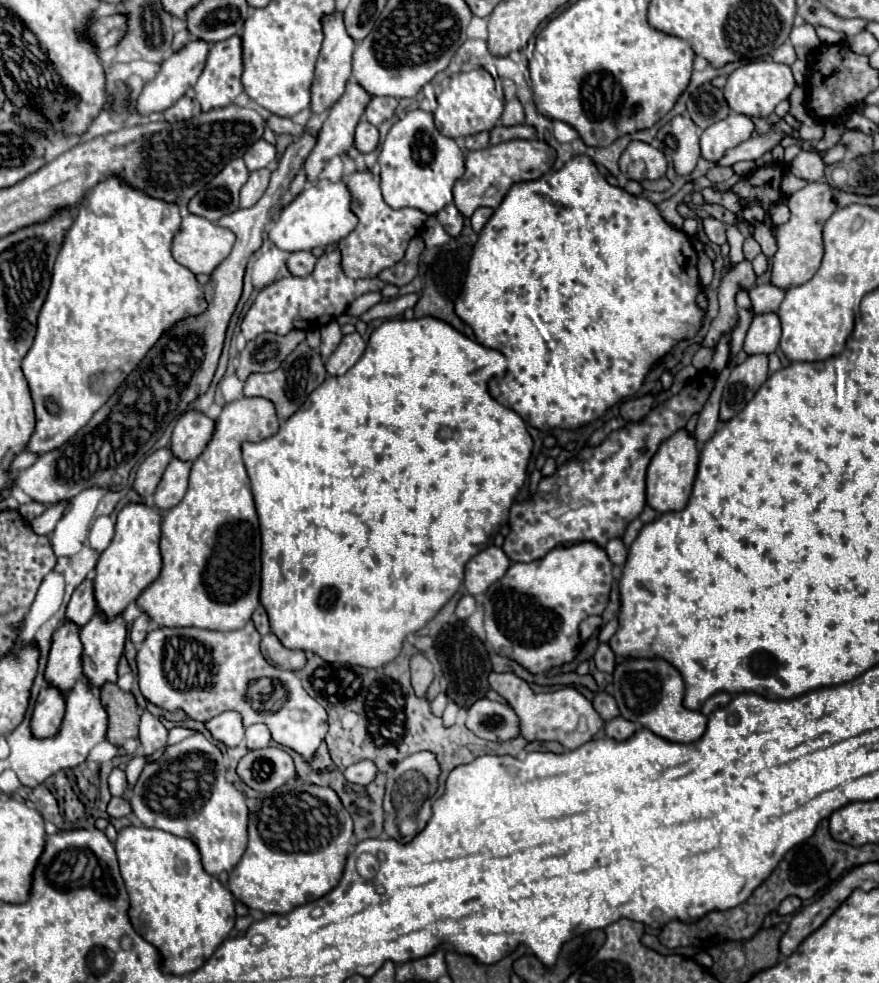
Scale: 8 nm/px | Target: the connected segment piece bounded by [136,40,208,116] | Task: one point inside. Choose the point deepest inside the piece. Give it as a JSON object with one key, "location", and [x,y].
{"location":[181,70]}

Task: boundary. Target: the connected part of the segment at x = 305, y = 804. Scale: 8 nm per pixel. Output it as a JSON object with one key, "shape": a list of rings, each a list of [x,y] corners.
{"shape":[[[290,780],[250,804],[248,848],[230,872],[228,888],[250,910],[288,914],[304,902],[322,898],[340,882],[350,838],[352,818],[332,788]]]}

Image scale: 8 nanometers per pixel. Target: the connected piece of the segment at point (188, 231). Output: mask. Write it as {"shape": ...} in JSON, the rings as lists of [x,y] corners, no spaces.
{"shape":[[[188,214],[182,220],[180,230],[174,234],[172,256],[178,264],[186,266],[194,274],[212,274],[212,270],[230,254],[232,246],[234,246],[234,234],[228,228],[212,224],[210,220],[206,220],[202,216]]]}

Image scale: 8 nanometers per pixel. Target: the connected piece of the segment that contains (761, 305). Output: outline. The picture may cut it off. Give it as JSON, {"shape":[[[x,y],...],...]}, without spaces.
{"shape":[[[764,284],[764,286],[754,286],[752,290],[748,290],[748,296],[752,302],[754,314],[768,314],[778,310],[780,302],[784,300],[784,290],[772,284]]]}

